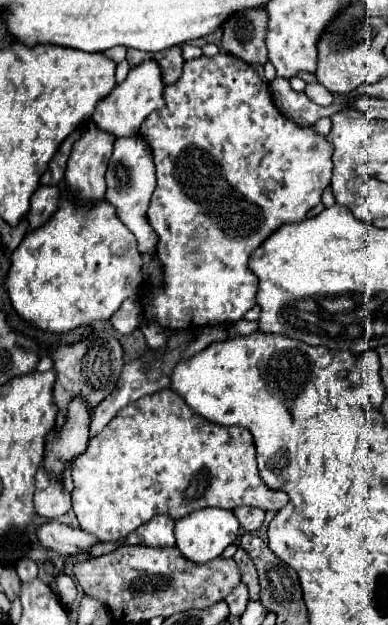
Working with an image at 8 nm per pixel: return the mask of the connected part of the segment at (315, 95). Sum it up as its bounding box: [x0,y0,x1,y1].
[304,82,332,106]

